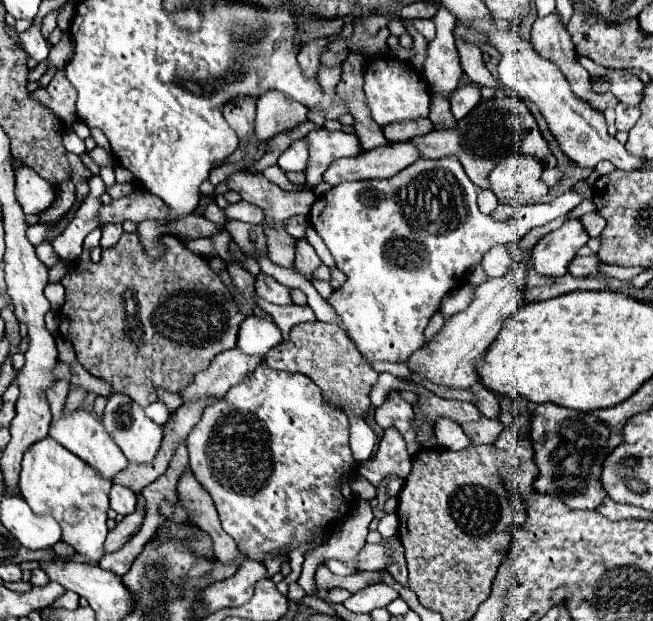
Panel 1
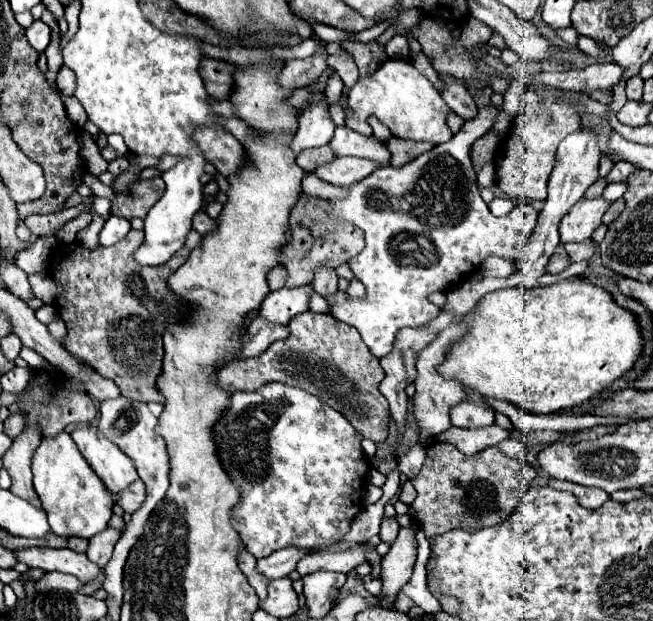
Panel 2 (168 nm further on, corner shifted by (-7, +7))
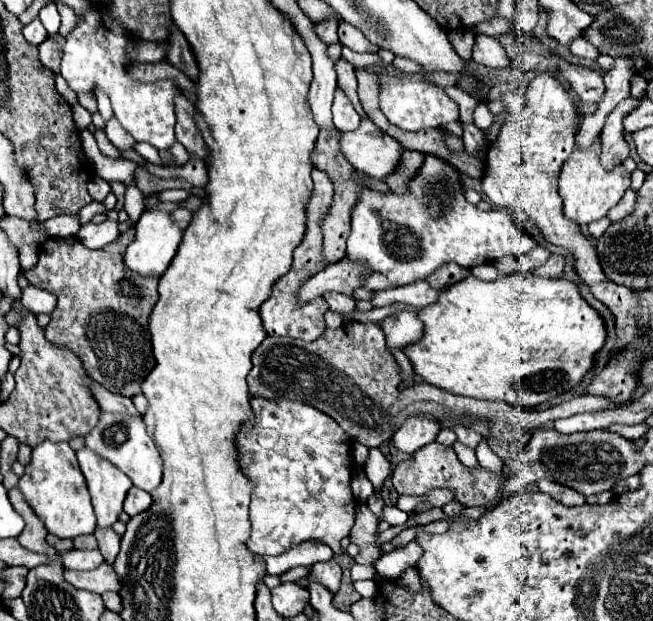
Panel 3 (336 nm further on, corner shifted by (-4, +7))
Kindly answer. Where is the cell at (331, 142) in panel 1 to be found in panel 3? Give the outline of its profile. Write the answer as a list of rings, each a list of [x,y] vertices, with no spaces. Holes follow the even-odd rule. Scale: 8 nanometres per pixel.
[[[369,118],[361,120],[357,130],[343,132],[339,144],[343,156],[355,170],[361,170],[377,180],[385,180],[395,170],[403,152],[403,146],[381,132]]]

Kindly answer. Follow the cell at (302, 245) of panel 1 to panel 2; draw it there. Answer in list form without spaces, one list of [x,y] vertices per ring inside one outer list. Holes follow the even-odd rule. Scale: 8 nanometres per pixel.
[[[320,266],[316,270],[316,276],[314,276],[314,290],[320,294],[320,296],[330,296],[330,294],[336,294],[338,292],[338,276],[334,272],[334,268],[324,268]]]

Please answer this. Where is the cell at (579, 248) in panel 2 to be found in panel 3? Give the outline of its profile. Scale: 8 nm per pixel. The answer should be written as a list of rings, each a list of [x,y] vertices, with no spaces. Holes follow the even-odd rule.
[[[551,254],[551,258],[547,260],[545,266],[537,268],[533,274],[535,276],[541,276],[541,278],[559,278],[563,274],[563,268],[565,268],[565,256],[563,254]]]

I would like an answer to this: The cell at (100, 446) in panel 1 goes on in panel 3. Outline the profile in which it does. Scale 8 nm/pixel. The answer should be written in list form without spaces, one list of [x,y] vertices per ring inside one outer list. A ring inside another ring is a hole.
[[[83,446],[77,450],[77,460],[91,492],[97,526],[109,528],[117,522],[117,516],[123,510],[125,494],[133,482],[125,476],[125,472],[109,464],[109,460],[101,460],[101,456],[97,456],[91,448]]]

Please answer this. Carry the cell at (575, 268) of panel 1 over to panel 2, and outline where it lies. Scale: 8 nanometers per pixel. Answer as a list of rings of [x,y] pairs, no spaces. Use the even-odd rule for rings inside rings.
[[[558,244],[558,246],[556,246],[556,252],[552,254],[552,258],[550,258],[548,266],[546,266],[546,272],[548,272],[548,274],[560,274],[560,272],[562,272],[564,268],[568,268],[568,266],[570,266],[568,254],[564,252],[564,246]]]

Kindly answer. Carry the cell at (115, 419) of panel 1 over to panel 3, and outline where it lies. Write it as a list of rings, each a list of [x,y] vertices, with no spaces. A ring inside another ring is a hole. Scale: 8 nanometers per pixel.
[[[101,412],[97,426],[85,436],[85,446],[93,448],[99,456],[107,458],[119,470],[123,470],[137,488],[153,492],[163,478],[163,464],[155,442],[145,432],[145,422],[141,416],[125,416],[123,412]]]

